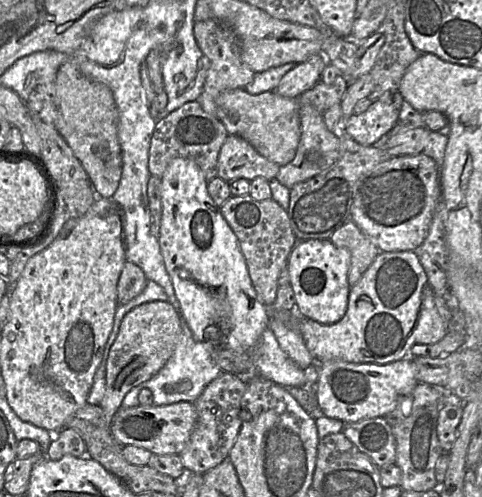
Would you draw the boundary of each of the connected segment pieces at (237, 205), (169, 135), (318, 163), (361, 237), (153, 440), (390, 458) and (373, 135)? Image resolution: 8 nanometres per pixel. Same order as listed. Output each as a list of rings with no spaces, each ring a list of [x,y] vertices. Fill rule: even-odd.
[[[247,194],[231,196],[220,207],[220,212],[238,239],[259,301],[268,308],[273,307],[279,287],[278,277],[287,268],[290,253],[298,242],[287,211],[273,199],[257,201]]]
[[[190,101],[157,121],[149,149],[148,169],[151,175],[161,178],[175,158],[194,161],[207,182],[218,177],[218,157],[228,136],[224,124],[214,115],[205,112],[197,101]]]
[[[307,105],[300,108],[301,137],[294,159],[280,166],[276,179],[289,190],[332,167],[340,158],[340,139],[327,129],[323,114]]]
[[[351,219],[331,235],[330,241],[336,246],[348,248],[351,253],[348,273],[350,287],[360,280],[375,258],[382,252]]]
[[[177,402],[165,406],[120,407],[111,420],[111,431],[122,445],[132,445],[157,455],[179,455],[195,427],[197,413],[192,402]]]
[[[383,417],[345,423],[342,432],[377,467],[395,464],[396,440],[392,427]]]
[[[398,90],[385,92],[361,114],[352,114],[343,121],[345,134],[362,145],[374,145],[400,121],[404,101]]]

